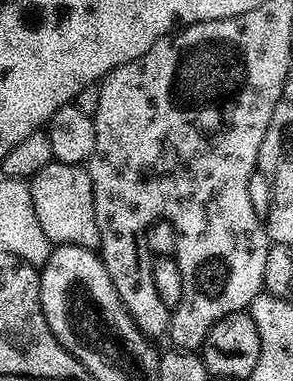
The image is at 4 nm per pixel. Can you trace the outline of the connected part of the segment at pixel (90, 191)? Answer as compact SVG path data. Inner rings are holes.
M57 163L49 165L44 167L44 171L40 171L40 175L34 177L30 190L32 191L32 203L36 203L36 216L40 219L40 227L44 227L44 235L48 235L51 246L79 245L92 250L97 250L101 246L102 236L96 219L94 181L90 177L89 168Z

